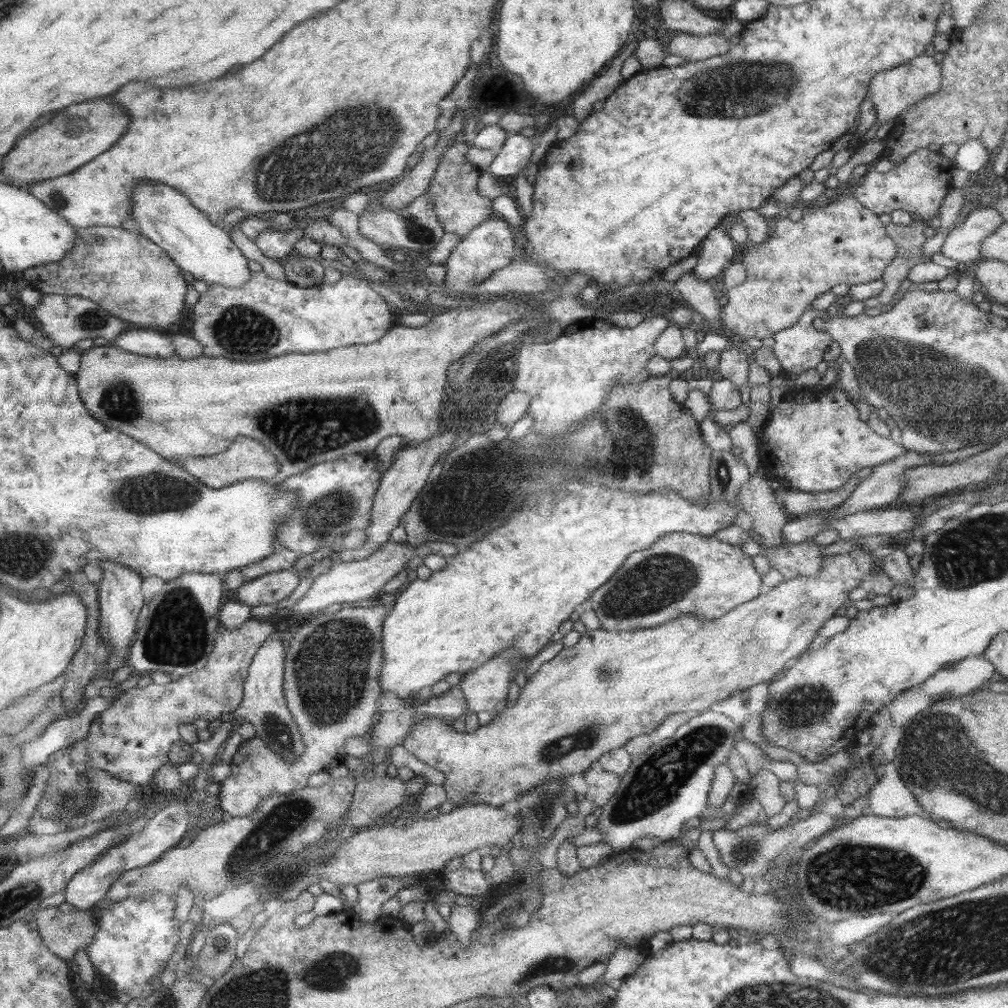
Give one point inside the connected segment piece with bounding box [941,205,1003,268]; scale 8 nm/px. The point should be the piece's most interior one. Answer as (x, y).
(962, 244)

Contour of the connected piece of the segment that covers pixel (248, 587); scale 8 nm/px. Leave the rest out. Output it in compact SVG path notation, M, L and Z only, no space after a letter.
M288 569L259 576L257 579L245 581L236 592L236 601L245 605L275 606L280 600L288 598L298 584L302 573Z

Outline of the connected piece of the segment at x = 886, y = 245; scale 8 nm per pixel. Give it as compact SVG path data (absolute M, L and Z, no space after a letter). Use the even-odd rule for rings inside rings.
M846 194L834 195L831 201L806 209L798 222L789 220L785 214L774 221L774 233L768 236L768 240L761 244L747 244L739 251L738 258L744 263L746 272L744 283L721 290L729 299L723 306L720 319L729 333L744 341L751 338L763 341L765 338L773 338L778 331L790 328L810 308L817 296L837 285L852 286L882 279L886 266L894 260L897 252L879 216L865 208L856 198Z

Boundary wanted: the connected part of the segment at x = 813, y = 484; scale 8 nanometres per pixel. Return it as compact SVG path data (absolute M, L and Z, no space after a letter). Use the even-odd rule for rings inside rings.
M833 385L827 390L820 390L820 396L818 396L818 398L816 398L816 396L810 396L806 404L796 404L794 400L790 400L789 398L788 402L779 403L776 408L771 410L769 420L762 430L760 430L758 442L760 443L760 466L766 470L766 476L768 478L775 478L789 489L808 493L827 493L828 491L837 490L838 488L841 488L845 482L852 477L852 475L856 475L856 472L858 472L860 469L866 468L866 466L873 467L879 464L884 464L885 462L891 461L898 456L904 455L904 453L908 451L899 442L892 440L890 436L881 436L880 434L876 433L874 429L870 429L868 423L860 419L856 405L849 400L847 394L838 385Z

